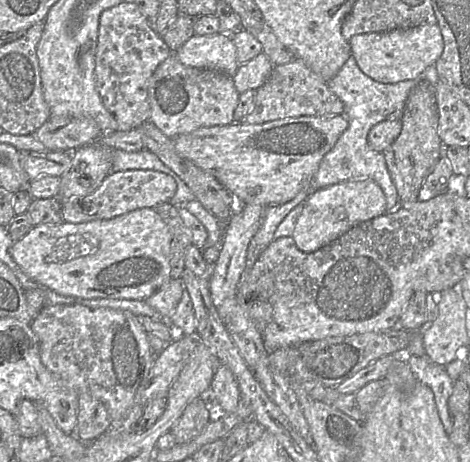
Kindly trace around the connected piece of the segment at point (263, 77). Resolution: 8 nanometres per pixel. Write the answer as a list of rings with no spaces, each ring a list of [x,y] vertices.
[[[263,52],[239,65],[233,76],[234,85],[239,94],[259,89],[270,77],[273,66],[269,57]]]

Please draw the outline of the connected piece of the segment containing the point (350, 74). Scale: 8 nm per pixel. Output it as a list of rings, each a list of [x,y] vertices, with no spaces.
[[[352,55],[348,58],[339,72],[327,82],[330,90],[344,104],[344,115],[348,120],[348,127],[332,149],[322,158],[312,188],[309,189],[309,195],[316,189],[332,184],[353,179],[372,178],[384,192],[387,211],[392,211],[400,205],[400,198],[387,168],[384,153],[372,149],[367,137],[370,128],[378,122],[400,118],[410,92],[422,79],[435,85],[439,80],[435,64],[429,66],[419,78],[397,83],[380,83],[365,75]]]

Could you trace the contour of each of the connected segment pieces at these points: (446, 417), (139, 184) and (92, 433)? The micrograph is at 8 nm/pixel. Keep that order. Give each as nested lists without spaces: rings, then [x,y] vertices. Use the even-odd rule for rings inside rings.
[[[405,353],[404,360],[413,376],[431,388],[440,420],[446,433],[450,434],[453,422],[448,408],[448,400],[453,392],[454,381],[447,373],[446,367],[433,362],[426,355],[414,356]]]
[[[131,169],[125,171],[111,171],[100,186],[85,196],[93,206],[91,211],[84,212],[79,199],[68,199],[61,203],[61,213],[64,221],[70,223],[84,223],[92,220],[107,220],[130,211],[152,207],[169,202],[176,190],[175,180],[168,174],[149,169]]]
[[[89,393],[78,394],[77,425],[72,435],[83,442],[93,441],[108,430],[111,424],[106,406]]]

